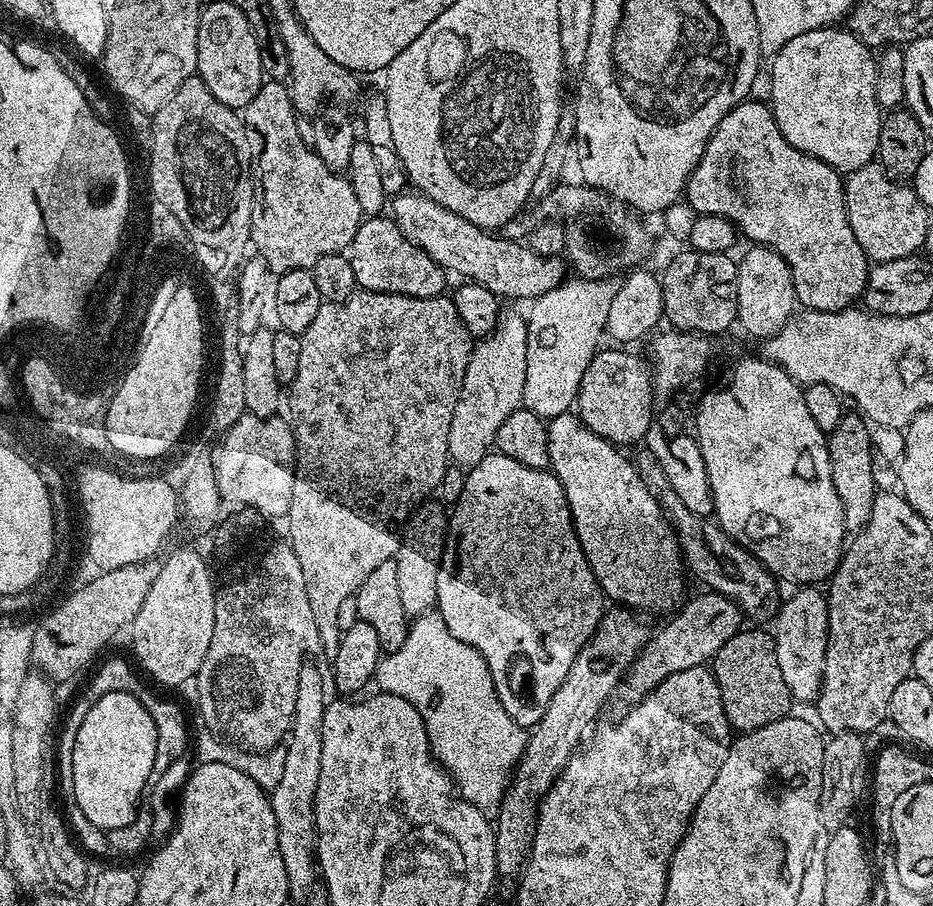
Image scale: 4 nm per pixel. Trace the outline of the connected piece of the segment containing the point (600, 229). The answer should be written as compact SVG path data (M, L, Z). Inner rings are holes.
M561 182L556 185L551 195L548 195L548 203L544 204L544 208L546 217L564 224L564 252L567 263L576 267L575 275L586 279L604 279L643 265L644 255L648 252L648 232L640 221L643 219L627 207L612 202L608 202L608 205L600 204L605 203L606 197L597 188L588 188L585 192L580 187L568 192L566 184ZM583 191L588 196L584 196Z

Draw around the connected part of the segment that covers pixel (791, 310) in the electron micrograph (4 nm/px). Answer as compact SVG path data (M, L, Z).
M763 246L749 247L744 257L739 257L736 270L738 282L738 310L736 318L739 327L744 327L760 342L766 342L798 311L798 301L794 290L794 278L790 274L790 266L772 248Z

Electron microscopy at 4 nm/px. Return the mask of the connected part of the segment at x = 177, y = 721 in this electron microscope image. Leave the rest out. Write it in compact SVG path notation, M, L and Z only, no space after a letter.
M116 656L113 660L108 660L92 677L88 680L88 685L80 692L80 697L76 700L76 705L68 712L68 717L63 717L62 727L58 732L58 740L60 736L60 747L58 755L63 758L64 762L68 760L68 754L74 754L74 742L78 738L78 726L82 726L82 718L86 718L86 714L90 710L90 706L94 706L94 702L98 702L98 698L102 698L102 694L110 694L111 692L128 692L134 698L138 698L138 702L142 702L142 706L146 706L146 710L150 714L150 718L154 718L154 726L156 727L156 747L160 752L185 752L190 748L188 745L188 720L184 717L184 712L172 700L163 700L160 696L155 696L146 685L140 681L141 673L135 667L131 668L122 657Z

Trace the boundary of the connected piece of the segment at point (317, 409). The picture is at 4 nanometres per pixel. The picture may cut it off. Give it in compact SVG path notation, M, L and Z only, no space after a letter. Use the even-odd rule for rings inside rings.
M357 290L342 302L323 301L314 314L314 322L306 326L300 336L302 354L298 358L298 374L286 392L287 415L296 447L296 469L294 470L294 491L290 493L290 510L286 517L288 523L287 543L291 544L294 554L298 554L298 566L302 566L302 578L306 581L306 598L310 601L310 611L314 626L318 626L320 648L325 657L332 657L338 650L341 630L338 626L338 610L346 598L355 596L362 582L382 562L395 560L400 548L402 532L398 526L407 524L409 516L417 507L429 499L428 496L439 489L446 470L450 467L448 439L450 438L451 419L454 418L455 404L459 400L463 379L466 377L467 364L471 360L474 337L468 333L458 310L447 295L430 298L414 298L389 292L366 292Z

